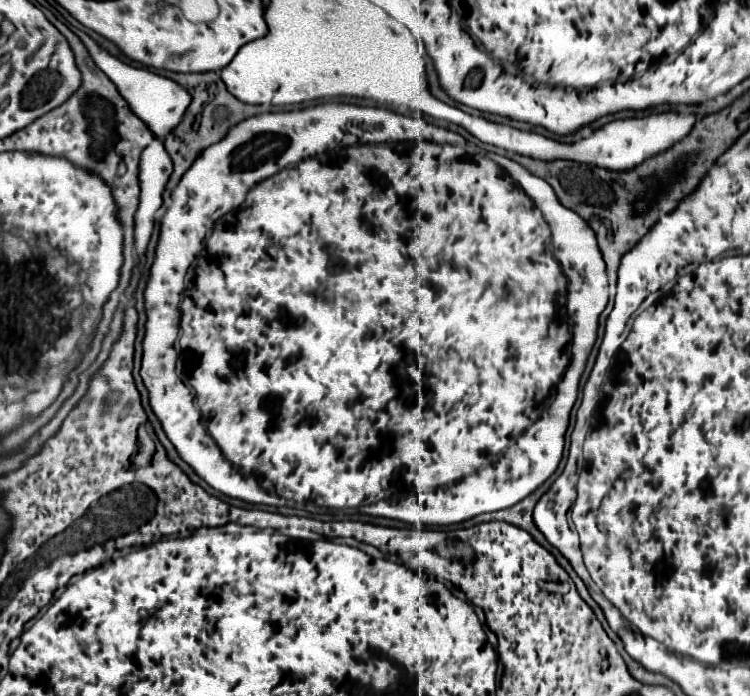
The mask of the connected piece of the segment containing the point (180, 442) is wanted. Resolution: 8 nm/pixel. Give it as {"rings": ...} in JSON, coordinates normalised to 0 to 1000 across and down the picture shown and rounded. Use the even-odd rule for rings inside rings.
{"rings":[[[441,147],[388,161],[335,167],[327,175],[319,175],[319,181],[311,181],[292,207],[271,216],[265,227],[260,227],[260,233],[255,236],[255,244],[244,250],[244,256],[231,273],[228,282],[231,290],[217,307],[215,336],[207,356],[207,374],[201,379],[196,414],[191,422],[196,463],[191,486],[188,543],[193,557],[199,560],[201,589],[215,606],[217,621],[233,641],[236,652],[281,701],[332,724],[393,730],[407,724],[423,724],[433,730],[479,730],[481,736],[495,741],[524,744],[545,753],[596,756],[625,747],[644,736],[660,736],[687,727],[711,704],[716,704],[743,675],[745,661],[751,655],[759,595],[769,575],[772,543],[780,532],[783,511],[796,489],[799,451],[809,440],[807,376],[801,371],[793,333],[783,325],[783,319],[777,319],[777,313],[772,313],[772,307],[756,302],[740,284],[740,276],[735,273],[735,267],[729,267],[729,261],[724,261],[724,256],[708,250],[689,233],[660,221],[660,233],[665,233],[663,239],[647,221],[633,221],[607,204],[609,204],[607,190],[572,178],[561,170],[527,164],[513,155]],[[516,201],[524,204],[569,201],[569,204],[473,210]],[[671,402],[679,417],[676,457],[665,451],[665,434],[660,434],[660,411],[665,411],[665,405]],[[284,474],[287,474],[287,509],[276,509],[276,489],[284,486]],[[236,500],[239,500],[239,540],[233,534]],[[300,555],[303,555],[303,575],[297,575],[297,580],[292,583],[287,580],[287,566],[276,566],[276,560],[300,563]]]}

